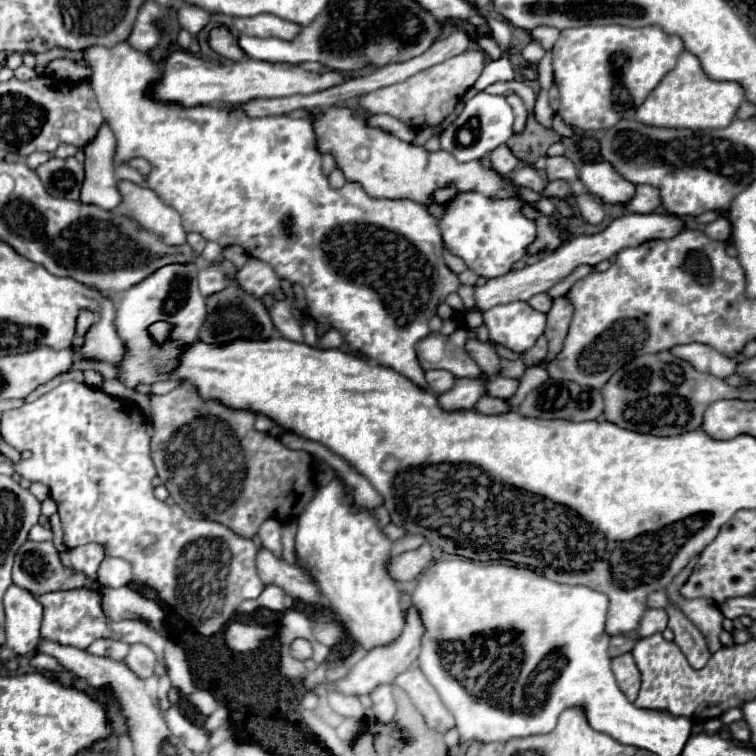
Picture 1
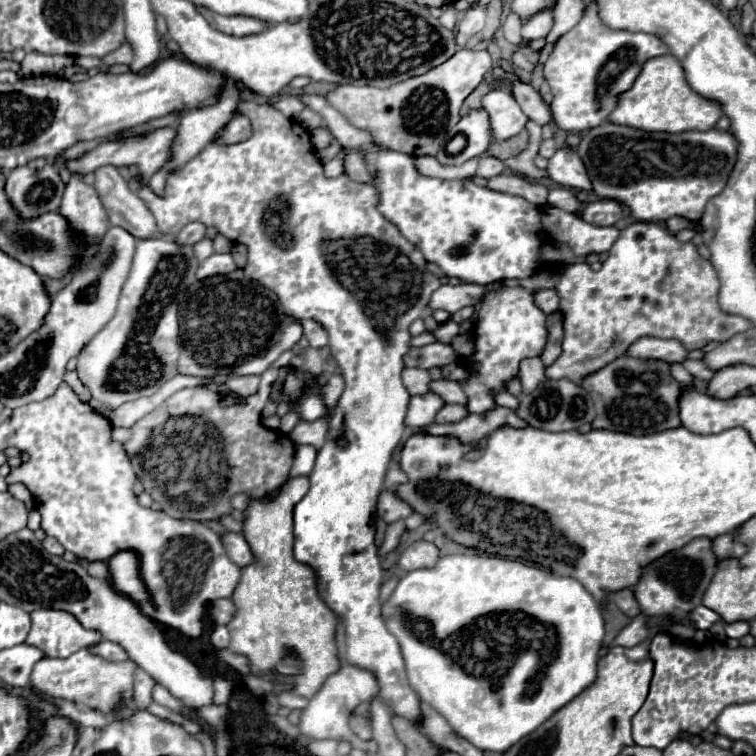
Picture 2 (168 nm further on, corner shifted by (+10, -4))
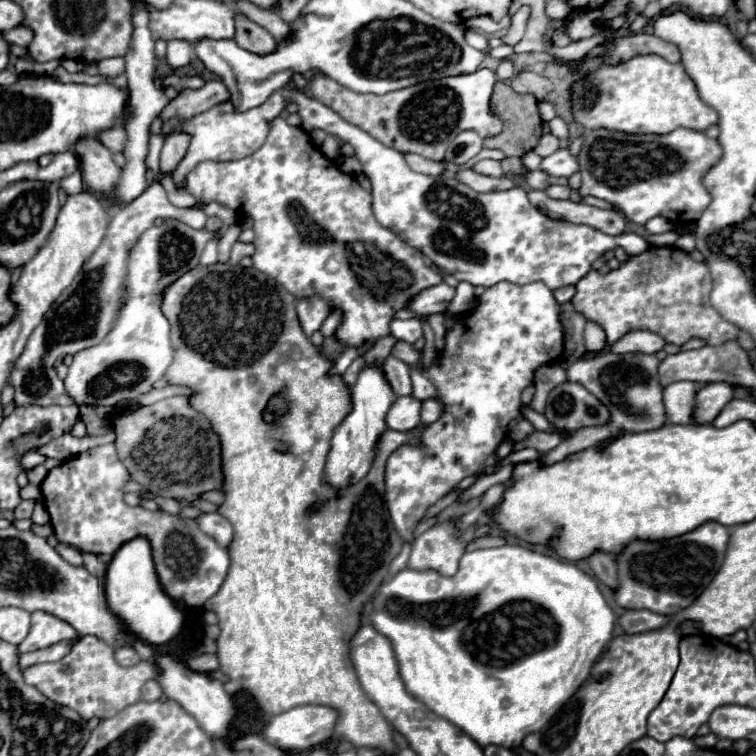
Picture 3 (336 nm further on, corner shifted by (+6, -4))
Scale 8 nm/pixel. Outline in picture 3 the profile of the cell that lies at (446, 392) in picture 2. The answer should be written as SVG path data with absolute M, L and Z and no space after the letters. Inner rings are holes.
M410 369L410 379L412 379L412 397L424 401L424 399L434 399L436 397L436 389L434 385L416 369Z

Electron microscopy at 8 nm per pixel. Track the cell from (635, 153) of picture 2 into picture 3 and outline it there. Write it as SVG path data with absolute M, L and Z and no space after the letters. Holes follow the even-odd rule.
M608 129L586 131L578 155L582 173L578 191L582 197L592 195L608 201L624 213L628 221L638 225L644 225L656 215L666 217L672 223L696 221L710 201L700 177L708 171L708 165L714 165L718 159L718 141L692 129L676 129L664 137L628 135Z

